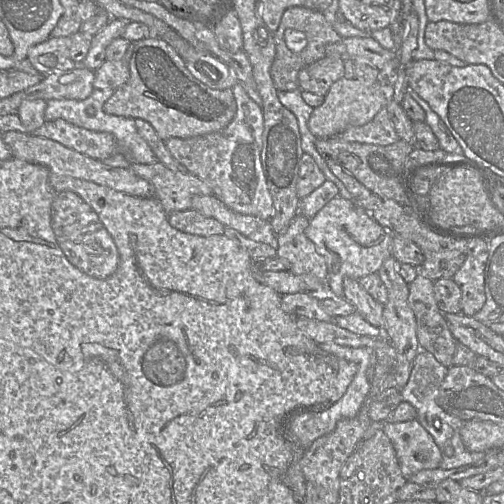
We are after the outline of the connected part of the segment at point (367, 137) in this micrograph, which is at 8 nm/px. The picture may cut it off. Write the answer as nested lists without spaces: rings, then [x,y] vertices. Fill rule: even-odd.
[[[383,107],[367,124],[348,128],[331,138],[344,142],[358,142],[386,146],[397,142],[397,135],[388,115],[387,107]]]

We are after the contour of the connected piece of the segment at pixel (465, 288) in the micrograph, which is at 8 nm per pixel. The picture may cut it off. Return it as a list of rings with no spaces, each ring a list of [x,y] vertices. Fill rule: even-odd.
[[[469,240],[469,253],[452,279],[461,289],[461,313],[474,316],[484,305],[488,241]]]

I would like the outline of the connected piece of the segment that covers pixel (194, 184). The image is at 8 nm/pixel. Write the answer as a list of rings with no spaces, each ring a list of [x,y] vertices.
[[[159,161],[153,164],[132,163],[128,168],[153,185],[153,197],[161,202],[164,210],[168,214],[191,209],[191,200],[194,195],[213,195],[213,190],[210,185],[201,178],[188,171],[181,172],[171,170]]]

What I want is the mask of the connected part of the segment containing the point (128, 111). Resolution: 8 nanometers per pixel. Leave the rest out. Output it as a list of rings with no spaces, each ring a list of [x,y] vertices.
[[[149,37],[133,44],[130,78],[104,103],[105,113],[143,119],[163,141],[217,132],[232,121],[237,103],[231,88],[213,89],[196,79],[180,55],[162,38]]]

